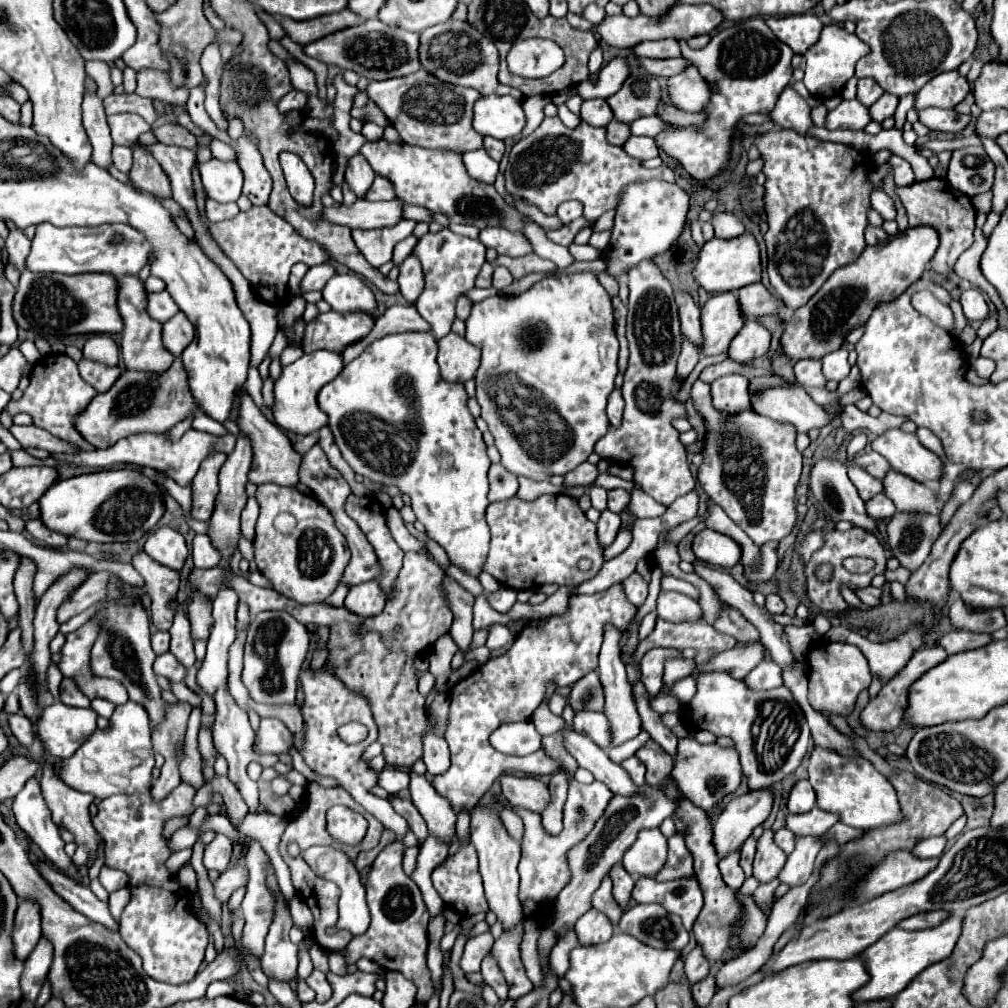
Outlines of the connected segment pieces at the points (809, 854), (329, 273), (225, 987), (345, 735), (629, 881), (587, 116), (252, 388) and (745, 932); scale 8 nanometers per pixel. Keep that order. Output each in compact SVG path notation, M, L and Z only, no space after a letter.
M797 837L795 851L787 857L785 867L779 873L779 881L789 887L803 885L807 877L811 877L813 873L813 863L819 851L821 851L819 837Z
M323 263L323 265L315 265L315 267L311 267L311 269L307 271L303 283L301 283L303 293L305 293L305 291L321 291L333 275L337 275L337 271L335 271L335 267L329 265L329 263Z
M213 981L207 987L205 997L219 997L219 995L233 995L233 987L227 981Z
M347 723L339 729L339 737L345 743L359 743L365 739L365 735L367 735L367 729L361 723Z
M617 863L613 869L611 869L611 881L613 881L613 897L615 901L625 907L631 899L631 891L633 891L633 885L635 885L635 877L631 877L621 863Z
M589 99L589 101L583 101L579 117L581 121L587 121L589 125L605 127L613 119L613 113L605 99Z
M249 369L249 377L245 381L245 389L247 393L253 397L253 401L257 405L263 405L263 397L261 397L261 387L263 387L263 381L259 377L259 371L257 369Z
M737 891L737 897L741 901L741 905L745 907L745 915L741 917L739 921L739 927L741 927L741 941L743 945L755 945L755 941L763 935L765 931L765 925L767 925L767 917L763 915L763 911L755 905L753 897L745 897Z

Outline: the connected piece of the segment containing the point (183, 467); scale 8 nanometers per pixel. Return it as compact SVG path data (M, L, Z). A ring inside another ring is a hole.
M189 429L177 443L171 443L167 439L167 435L155 435L155 433L139 433L139 435L131 435L127 439L117 441L113 447L109 449L95 449L91 453L79 453L75 457L67 457L67 453L61 455L51 455L53 459L59 459L63 463L75 463L75 465L87 465L87 467L109 467L115 463L127 463L127 465L137 465L137 467L151 467L151 469L159 469L159 471L167 473L169 477L173 477L173 481L181 487L191 485L193 477L199 471L199 465L205 457L209 457L215 451L221 451L225 455L229 455L235 447L235 435L223 435L223 437L215 437L209 433L201 433L195 429Z

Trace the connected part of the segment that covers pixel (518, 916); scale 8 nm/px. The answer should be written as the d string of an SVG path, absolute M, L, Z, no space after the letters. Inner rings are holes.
M475 807L471 811L471 843L475 845L479 855L479 871L483 877L489 907L501 921L503 931L513 929L513 925L519 925L519 921L523 919L523 913L521 913L523 909L519 901L519 873L517 873L517 865L521 859L521 845L519 841L507 835L499 819L499 813L487 807Z

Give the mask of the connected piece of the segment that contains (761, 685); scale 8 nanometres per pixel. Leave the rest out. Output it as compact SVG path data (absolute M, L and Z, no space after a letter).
M761 661L761 663L743 679L743 683L745 683L749 689L775 689L775 687L783 685L781 667L775 665L775 663Z

